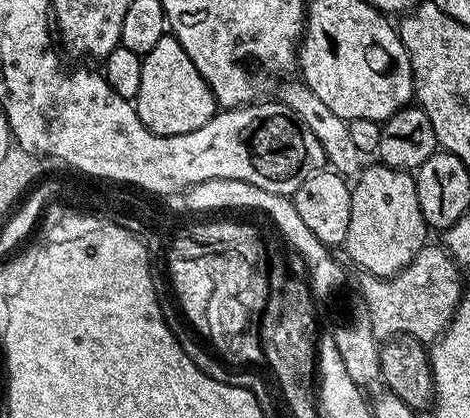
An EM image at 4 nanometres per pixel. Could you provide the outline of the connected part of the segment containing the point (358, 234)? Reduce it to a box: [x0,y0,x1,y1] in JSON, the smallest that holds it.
[343,162,431,276]

